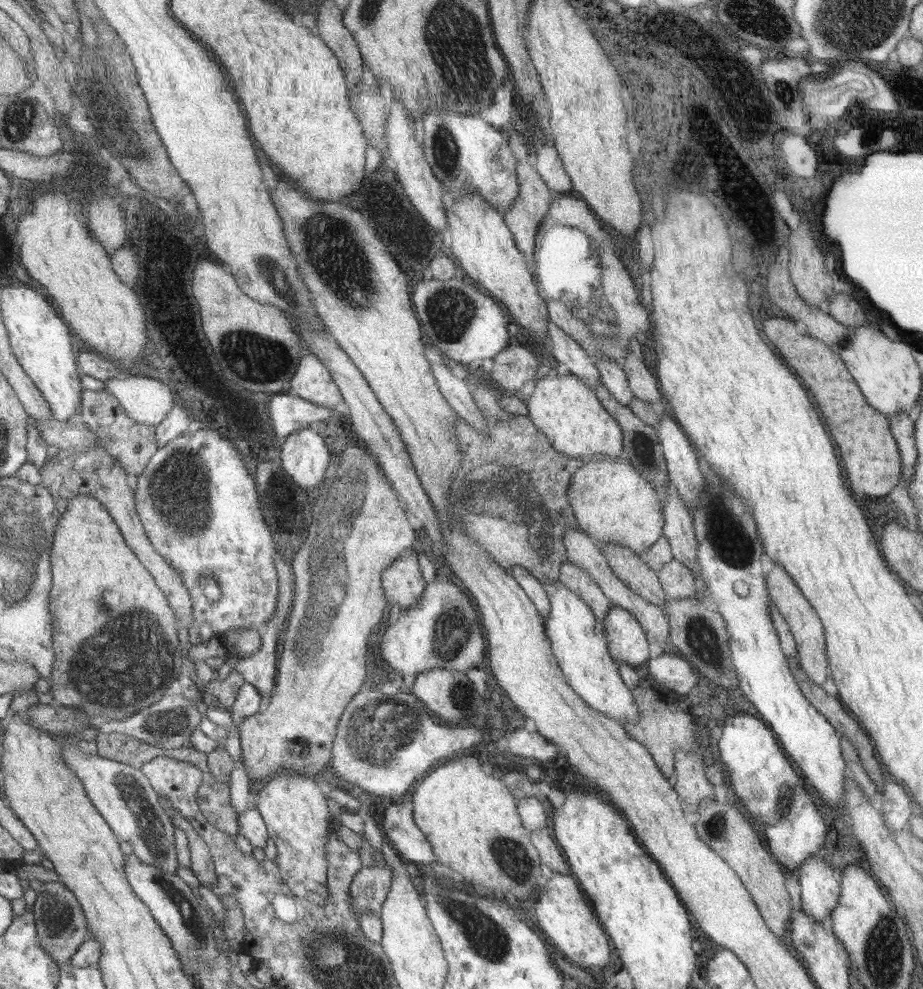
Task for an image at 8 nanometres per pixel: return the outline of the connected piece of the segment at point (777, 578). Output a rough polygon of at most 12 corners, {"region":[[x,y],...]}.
{"region":[[773,564],[769,600],[785,618],[799,668],[825,682],[823,630],[793,578]]}

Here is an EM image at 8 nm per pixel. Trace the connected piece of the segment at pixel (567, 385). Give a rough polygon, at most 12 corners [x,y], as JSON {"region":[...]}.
{"region":[[575,374],[543,378],[529,416],[571,458],[621,458],[625,432]]}

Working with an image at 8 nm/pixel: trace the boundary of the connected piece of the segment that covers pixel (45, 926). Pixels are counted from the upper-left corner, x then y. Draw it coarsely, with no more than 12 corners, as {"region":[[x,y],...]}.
{"region":[[63,882],[33,906],[43,948],[69,964],[91,938],[85,908]]}

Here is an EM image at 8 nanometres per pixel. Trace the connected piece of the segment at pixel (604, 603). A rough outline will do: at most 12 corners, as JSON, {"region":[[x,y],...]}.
{"region":[[571,562],[559,582],[577,592],[599,620],[609,616],[615,602],[599,582]]}

